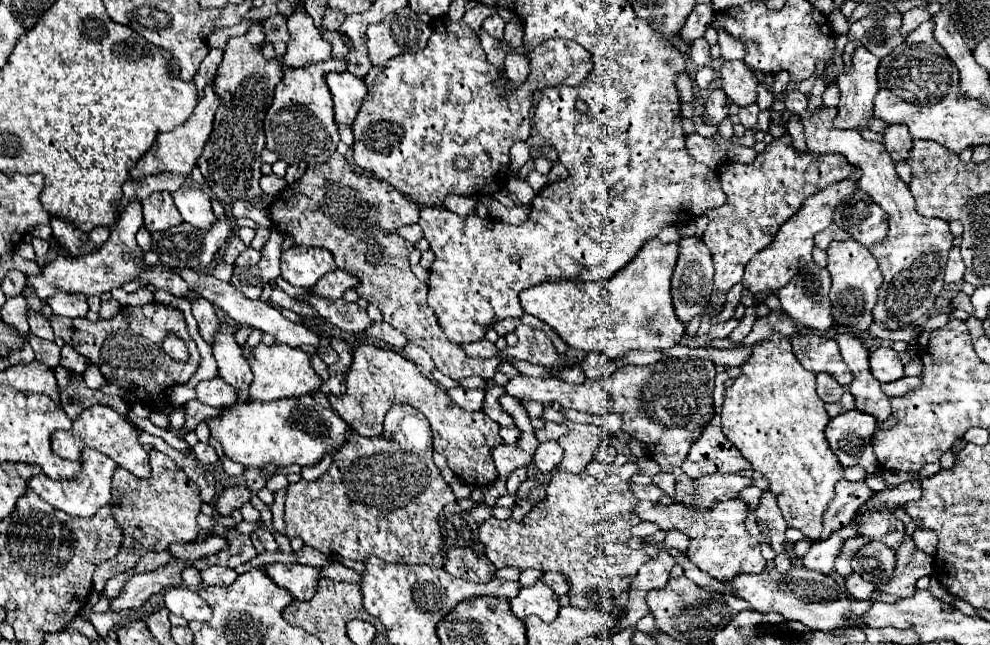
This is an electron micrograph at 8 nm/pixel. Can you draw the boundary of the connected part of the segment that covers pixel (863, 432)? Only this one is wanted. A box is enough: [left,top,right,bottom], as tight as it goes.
[827,410,877,466]

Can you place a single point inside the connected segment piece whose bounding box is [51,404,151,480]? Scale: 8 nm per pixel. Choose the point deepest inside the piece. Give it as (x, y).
(100, 428)

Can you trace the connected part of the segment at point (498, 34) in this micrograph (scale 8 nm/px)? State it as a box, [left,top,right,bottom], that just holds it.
[483,14,505,40]

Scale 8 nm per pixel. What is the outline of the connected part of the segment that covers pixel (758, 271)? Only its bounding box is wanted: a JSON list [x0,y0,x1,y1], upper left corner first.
[743,180,857,298]

